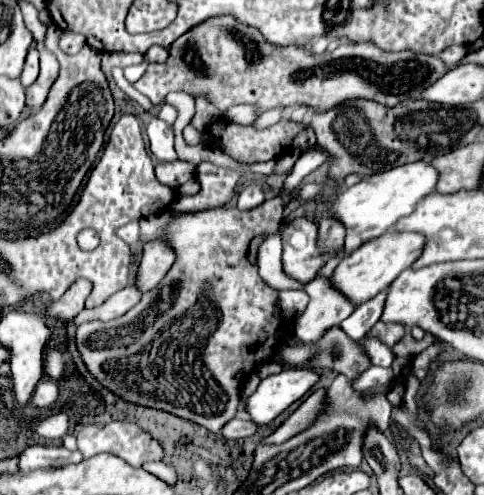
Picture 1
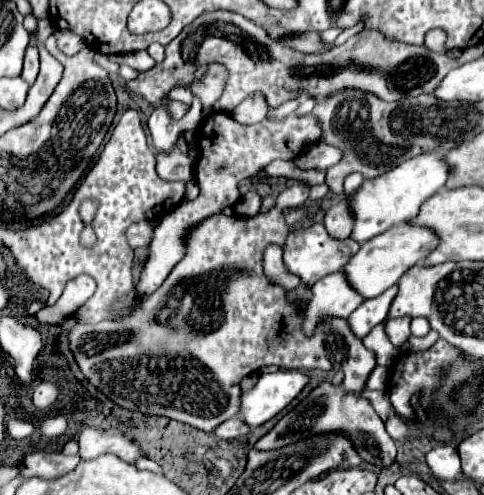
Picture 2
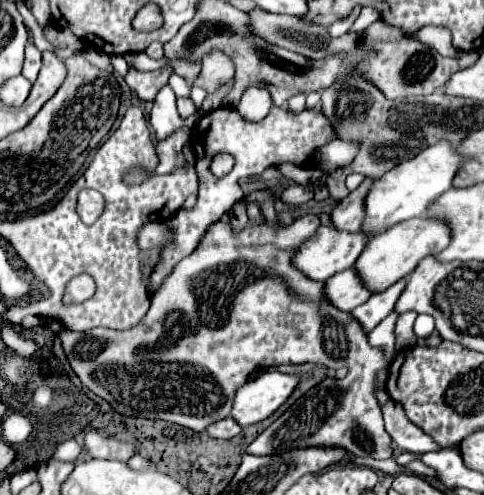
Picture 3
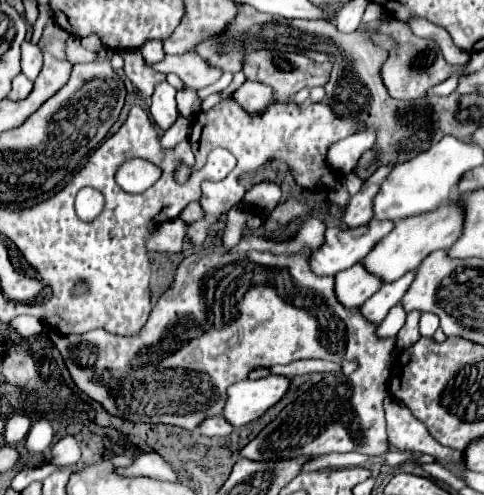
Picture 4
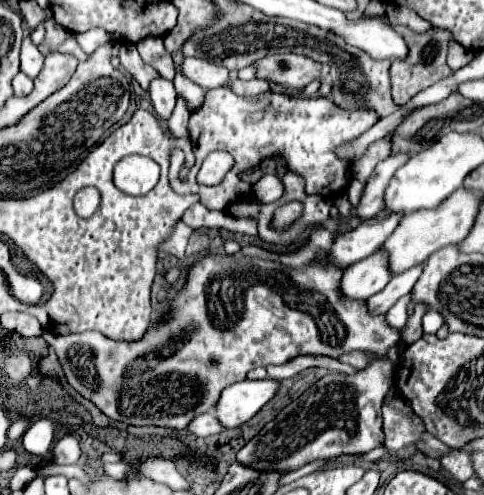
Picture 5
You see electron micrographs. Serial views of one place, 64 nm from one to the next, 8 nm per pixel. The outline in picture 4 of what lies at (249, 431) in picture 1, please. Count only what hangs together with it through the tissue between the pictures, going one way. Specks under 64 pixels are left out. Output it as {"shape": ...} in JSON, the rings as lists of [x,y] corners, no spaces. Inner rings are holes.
{"shape":[[[212,416],[212,418],[206,418],[204,422],[200,422],[200,428],[196,428],[196,432],[202,436],[226,436],[232,432],[232,426],[224,418]]]}

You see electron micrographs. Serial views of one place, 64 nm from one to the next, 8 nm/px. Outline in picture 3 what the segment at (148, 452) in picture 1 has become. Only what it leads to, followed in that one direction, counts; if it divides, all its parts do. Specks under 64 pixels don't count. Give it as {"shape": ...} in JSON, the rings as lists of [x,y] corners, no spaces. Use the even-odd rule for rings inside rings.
{"shape":[[[90,430],[84,438],[86,450],[92,458],[104,458],[104,460],[120,460],[126,462],[130,456],[134,456],[134,446],[100,436],[98,430]]]}

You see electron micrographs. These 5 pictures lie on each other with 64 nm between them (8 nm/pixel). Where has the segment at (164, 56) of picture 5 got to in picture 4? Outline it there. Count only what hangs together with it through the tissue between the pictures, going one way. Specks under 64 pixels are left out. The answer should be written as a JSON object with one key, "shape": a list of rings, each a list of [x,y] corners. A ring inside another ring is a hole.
{"shape":[[[148,40],[146,44],[142,44],[140,54],[144,56],[146,64],[156,64],[164,60],[164,50],[162,50],[162,40]]]}

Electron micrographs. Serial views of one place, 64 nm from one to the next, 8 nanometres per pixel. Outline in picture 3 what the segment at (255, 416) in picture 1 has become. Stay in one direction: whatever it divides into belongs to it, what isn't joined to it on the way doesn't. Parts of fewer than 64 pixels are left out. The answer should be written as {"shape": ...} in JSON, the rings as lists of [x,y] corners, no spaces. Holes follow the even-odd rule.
{"shape":[[[264,372],[256,380],[242,384],[232,402],[230,416],[240,426],[256,424],[268,418],[296,388],[298,376],[282,372]]]}

